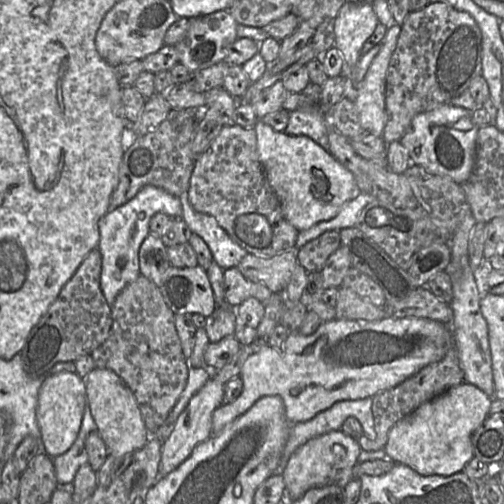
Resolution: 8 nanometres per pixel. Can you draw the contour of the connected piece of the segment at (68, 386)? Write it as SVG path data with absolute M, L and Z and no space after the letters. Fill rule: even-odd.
M67 371L47 377L38 392L36 418L44 450L51 458L64 454L74 443L83 418L86 405L85 379L77 373Z

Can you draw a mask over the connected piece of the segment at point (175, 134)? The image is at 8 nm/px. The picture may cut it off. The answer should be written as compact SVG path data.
M171 109L167 118L157 127L143 136L134 135L132 145L124 152L119 169L119 181L110 198L110 210L124 205L146 185L153 185L168 193L180 197L189 189L190 177L195 166L196 157L192 151L193 140L199 121L199 115L203 110L195 109Z

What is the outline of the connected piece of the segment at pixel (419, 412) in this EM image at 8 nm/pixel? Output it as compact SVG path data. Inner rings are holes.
M470 383L456 385L433 399L424 402L405 418L398 421L389 431L384 446L386 459L395 464L404 464L423 476L450 476L463 471L474 457L472 435L488 417L492 397Z

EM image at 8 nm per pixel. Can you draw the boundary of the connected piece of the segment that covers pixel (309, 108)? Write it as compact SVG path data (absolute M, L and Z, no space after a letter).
M308 83L303 90L307 104L290 112L288 125L284 133L290 136L307 136L329 152L328 133L333 127L326 126L324 113L318 105L321 86Z

